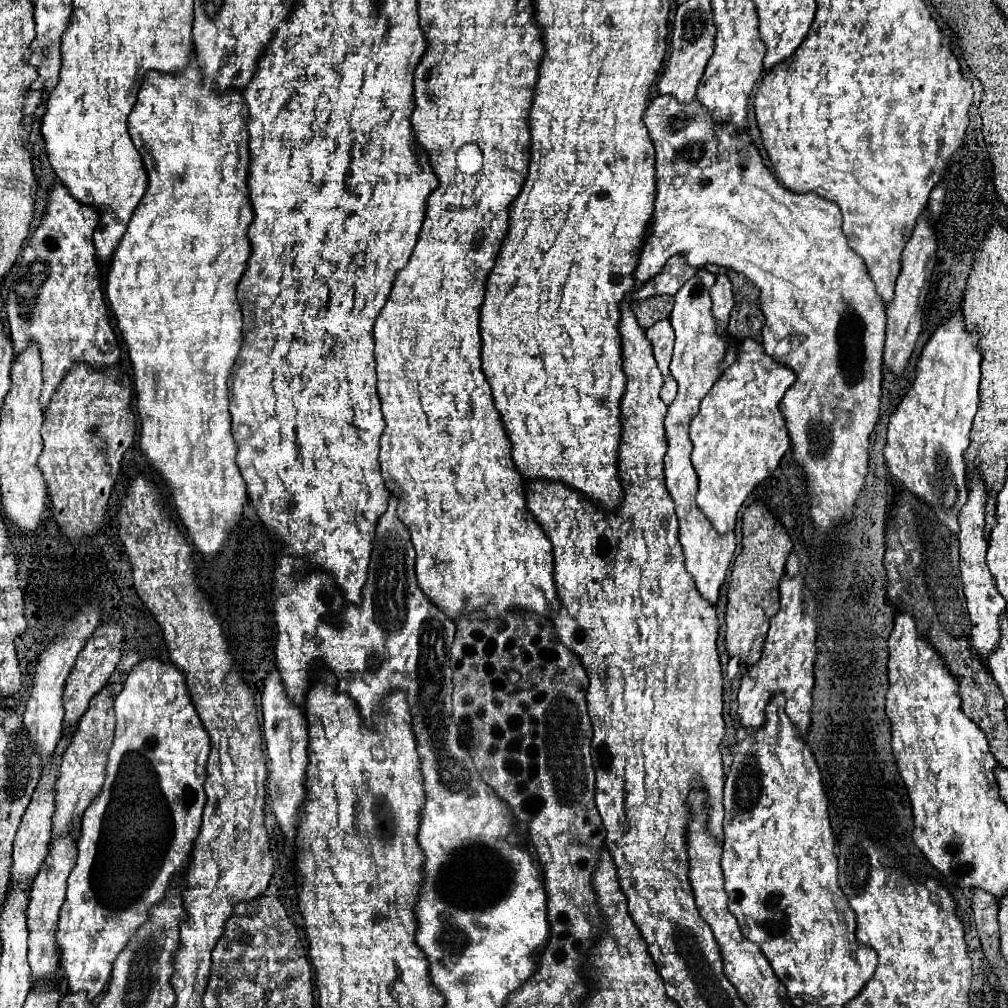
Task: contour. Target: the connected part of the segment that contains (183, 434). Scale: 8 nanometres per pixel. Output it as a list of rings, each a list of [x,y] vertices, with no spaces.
[[[192,53],[192,59],[188,67],[178,73],[158,73],[150,71],[144,75],[142,87],[138,91],[138,101],[128,117],[128,131],[132,137],[132,143],[136,145],[138,153],[142,155],[146,173],[148,173],[148,187],[144,197],[140,199],[138,207],[134,209],[134,215],[130,217],[128,229],[124,237],[120,239],[118,247],[112,253],[112,263],[110,263],[110,273],[106,279],[106,297],[112,305],[112,311],[118,321],[118,329],[122,331],[122,337],[126,341],[132,369],[134,369],[134,383],[136,383],[136,405],[138,405],[138,415],[142,423],[142,437],[140,445],[142,451],[146,453],[150,465],[162,475],[166,485],[170,487],[170,493],[174,497],[176,511],[180,515],[180,521],[186,525],[188,535],[192,537],[196,549],[204,557],[216,555],[226,539],[228,531],[232,531],[242,515],[242,507],[246,503],[246,485],[240,475],[240,469],[236,465],[236,441],[230,433],[230,413],[228,413],[228,375],[230,369],[238,357],[240,343],[242,343],[242,313],[240,305],[236,301],[236,285],[240,277],[246,271],[248,259],[250,259],[250,241],[248,241],[248,227],[254,219],[252,203],[250,203],[250,191],[248,191],[248,167],[250,167],[250,151],[248,151],[248,127],[246,127],[246,105],[242,101],[242,93],[238,89],[208,89],[202,79],[200,65],[196,61],[196,55]]]

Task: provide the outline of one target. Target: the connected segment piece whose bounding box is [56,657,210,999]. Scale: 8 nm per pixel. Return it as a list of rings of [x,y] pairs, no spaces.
[[[156,657],[140,661],[116,697],[114,711],[116,735],[108,753],[104,787],[84,813],[78,861],[68,877],[66,901],[60,909],[56,931],[56,941],[62,951],[60,969],[68,981],[68,991],[86,991],[90,999],[102,993],[110,979],[114,959],[136,929],[148,921],[148,909],[164,899],[170,879],[186,867],[206,803],[202,785],[206,779],[210,737],[192,705],[184,673],[176,669],[174,663]]]

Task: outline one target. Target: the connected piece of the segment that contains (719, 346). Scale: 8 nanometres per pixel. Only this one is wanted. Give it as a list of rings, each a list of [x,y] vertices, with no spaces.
[[[698,269],[698,273],[682,285],[682,289],[676,293],[676,303],[670,315],[670,323],[674,327],[675,343],[670,371],[672,377],[678,383],[678,395],[674,403],[668,405],[668,415],[664,419],[666,439],[668,439],[668,451],[664,455],[666,463],[666,487],[668,493],[676,505],[676,515],[680,523],[680,543],[684,547],[686,555],[686,571],[694,577],[698,591],[708,599],[710,603],[718,601],[720,585],[724,583],[730,559],[734,555],[734,531],[728,531],[728,535],[720,535],[712,523],[708,523],[706,515],[696,505],[696,489],[698,489],[698,475],[692,467],[690,453],[692,443],[688,437],[688,425],[696,417],[700,401],[704,395],[712,389],[712,385],[720,377],[720,363],[724,361],[728,341],[718,333],[716,319],[712,317],[712,303],[710,303],[710,287],[714,285],[716,277],[708,273],[706,269]]]

